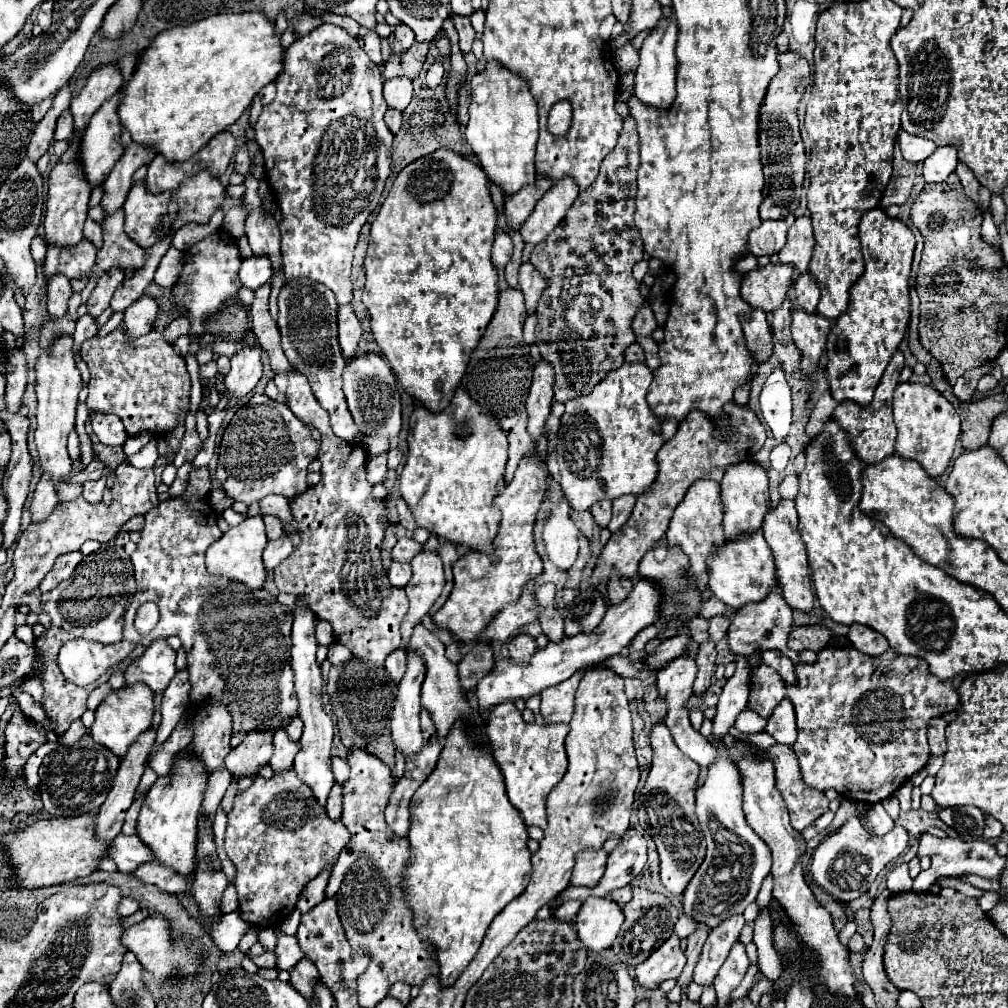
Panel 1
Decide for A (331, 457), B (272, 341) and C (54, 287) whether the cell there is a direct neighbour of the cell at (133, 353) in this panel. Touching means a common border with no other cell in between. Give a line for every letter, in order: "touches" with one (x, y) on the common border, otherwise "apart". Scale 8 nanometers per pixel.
A: apart
B: apart
C: apart

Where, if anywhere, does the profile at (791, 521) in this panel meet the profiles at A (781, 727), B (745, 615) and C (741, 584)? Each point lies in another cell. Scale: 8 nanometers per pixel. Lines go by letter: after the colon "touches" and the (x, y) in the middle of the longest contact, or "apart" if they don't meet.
A: apart
B: touches (785, 599)
C: touches (772, 554)

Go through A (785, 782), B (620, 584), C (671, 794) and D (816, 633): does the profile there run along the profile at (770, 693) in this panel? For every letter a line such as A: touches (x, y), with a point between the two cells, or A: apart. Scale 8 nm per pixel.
A: apart
B: apart
C: apart
D: apart

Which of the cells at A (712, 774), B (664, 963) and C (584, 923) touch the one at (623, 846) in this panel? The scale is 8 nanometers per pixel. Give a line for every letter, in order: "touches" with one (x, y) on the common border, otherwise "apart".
A: apart
B: apart
C: touches (594, 896)

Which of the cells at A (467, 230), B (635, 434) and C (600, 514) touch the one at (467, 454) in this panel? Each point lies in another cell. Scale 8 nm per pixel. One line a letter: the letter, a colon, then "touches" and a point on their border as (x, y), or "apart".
A: touches (443, 408)
B: apart
C: apart

